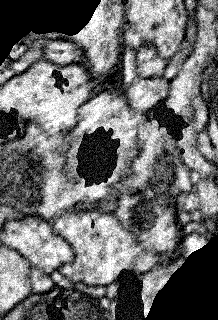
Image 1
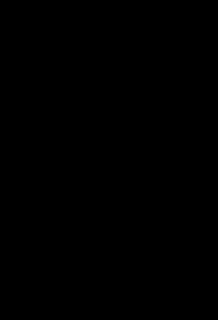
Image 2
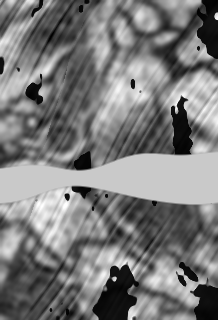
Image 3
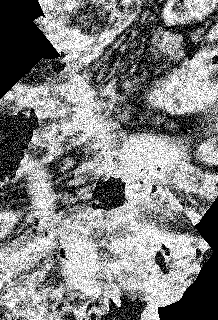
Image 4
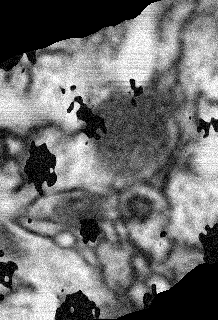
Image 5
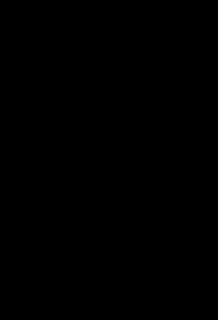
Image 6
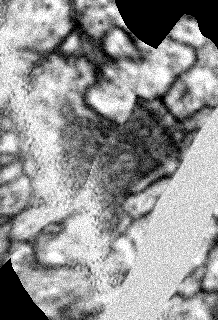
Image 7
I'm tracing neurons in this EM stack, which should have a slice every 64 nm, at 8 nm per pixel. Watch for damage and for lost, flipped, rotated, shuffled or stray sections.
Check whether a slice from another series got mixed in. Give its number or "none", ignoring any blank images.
4

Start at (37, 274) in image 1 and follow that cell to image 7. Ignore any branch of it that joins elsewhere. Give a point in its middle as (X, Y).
(190, 286)

